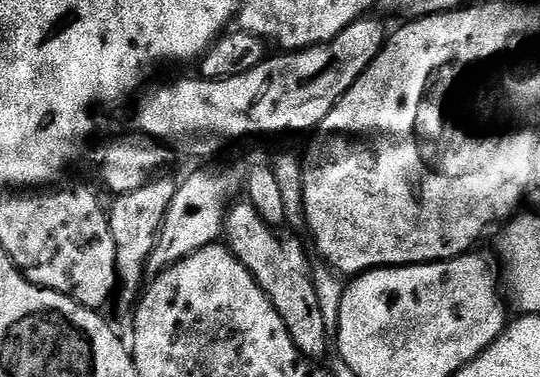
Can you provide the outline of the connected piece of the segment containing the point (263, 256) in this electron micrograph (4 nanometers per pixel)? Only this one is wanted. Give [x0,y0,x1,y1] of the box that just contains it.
[224,202,328,361]

